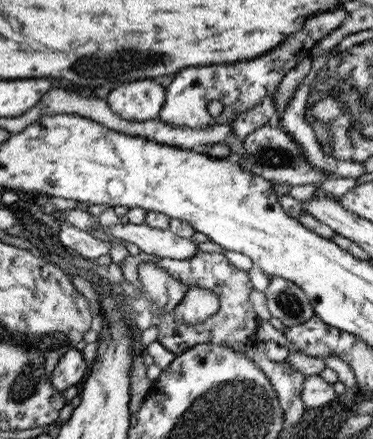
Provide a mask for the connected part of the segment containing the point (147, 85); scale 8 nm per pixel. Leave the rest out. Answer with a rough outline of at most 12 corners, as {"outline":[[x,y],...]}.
{"outline":[[152,78],[117,84],[106,96],[127,122],[153,120],[165,88]]}

